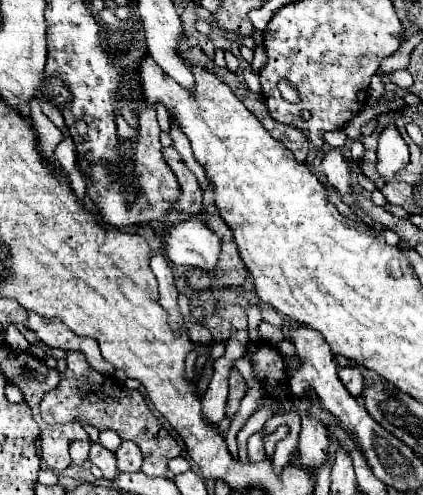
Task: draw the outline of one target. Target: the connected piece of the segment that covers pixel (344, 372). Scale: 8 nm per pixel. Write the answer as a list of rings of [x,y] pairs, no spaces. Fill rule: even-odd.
[[[356,366],[340,368],[340,370],[338,370],[338,376],[340,376],[342,384],[346,386],[346,390],[348,390],[354,398],[362,396],[362,390],[364,390],[366,384],[364,384],[364,376],[362,376],[360,368],[356,368]]]

